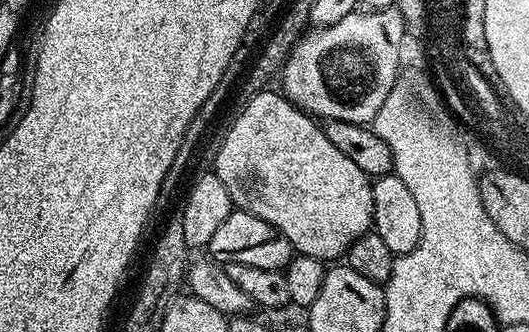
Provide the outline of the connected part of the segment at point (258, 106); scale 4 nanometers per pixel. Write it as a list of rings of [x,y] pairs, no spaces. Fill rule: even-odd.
[[[263,91],[254,94],[252,98],[243,102],[244,110],[233,119],[232,125],[227,126],[227,133],[222,142],[221,150],[216,155],[214,172],[218,175],[218,179],[222,179],[222,183],[226,183],[226,191],[230,191],[230,199],[235,208],[244,209],[247,213],[253,213],[262,219],[266,219],[266,223],[274,226],[292,244],[292,248],[297,254],[305,253],[325,263],[335,262],[347,254],[348,248],[354,243],[354,239],[358,239],[363,233],[369,232],[373,228],[372,181],[368,174],[362,171],[362,167],[358,167],[358,163],[354,163],[354,159],[342,155],[342,151],[338,151],[338,147],[334,147],[334,143],[330,143],[330,139],[326,139],[323,128],[309,114],[293,105],[283,92],[270,92]]]

